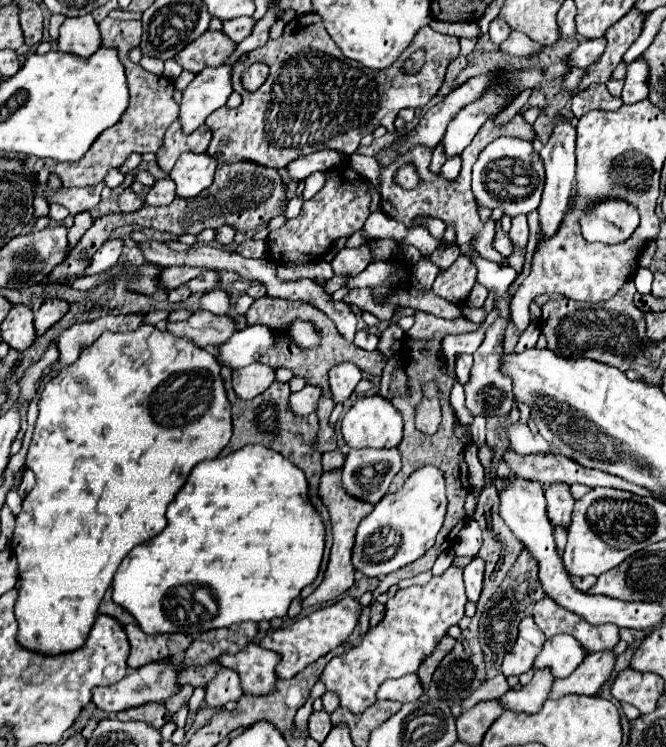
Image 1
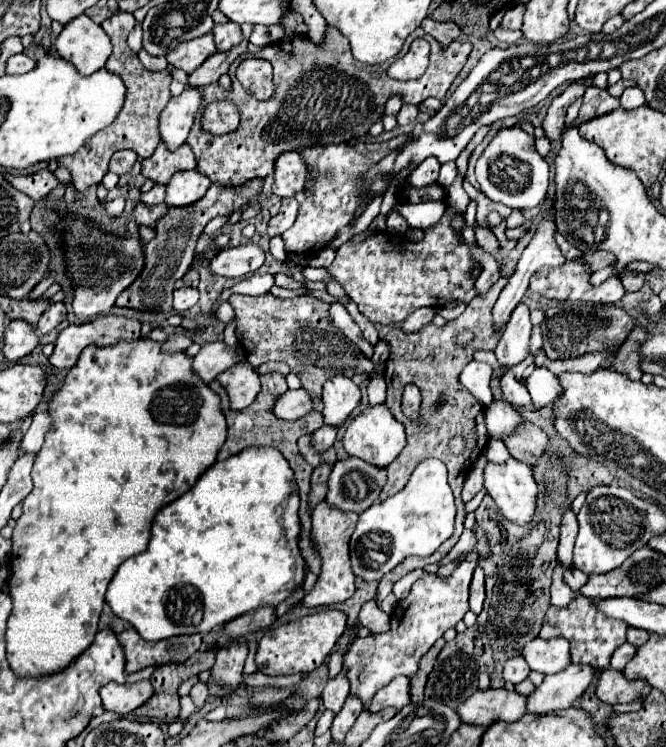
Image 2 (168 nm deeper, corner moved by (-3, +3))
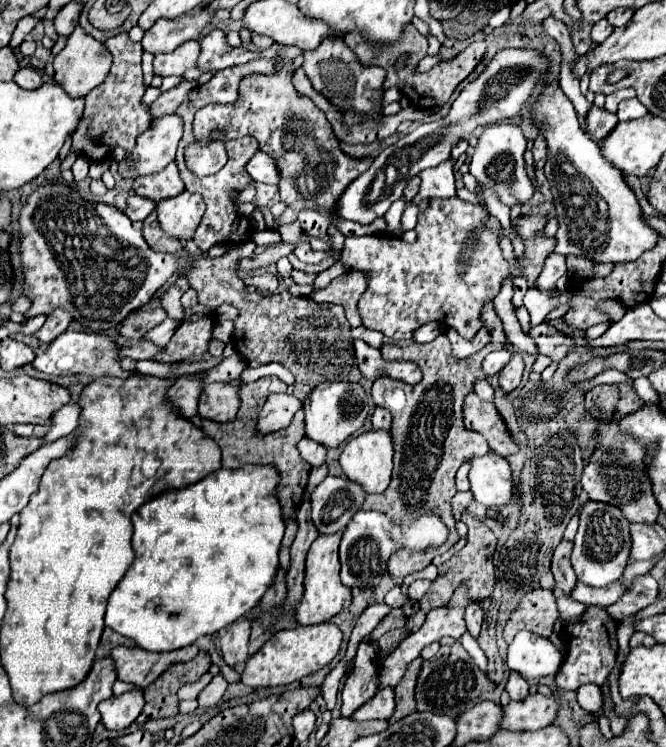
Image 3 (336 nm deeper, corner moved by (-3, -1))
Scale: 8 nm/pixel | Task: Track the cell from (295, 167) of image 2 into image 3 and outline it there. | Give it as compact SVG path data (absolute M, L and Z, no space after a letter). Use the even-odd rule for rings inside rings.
M262 151L256 153L256 155L252 157L252 161L248 161L246 173L252 177L252 181L268 183L268 185L278 185L278 179L280 179L274 159L268 157L268 155L264 155Z

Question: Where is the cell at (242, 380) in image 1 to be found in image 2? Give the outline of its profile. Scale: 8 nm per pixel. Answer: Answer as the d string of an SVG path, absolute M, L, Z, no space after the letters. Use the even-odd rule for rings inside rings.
M248 361L236 363L232 369L224 371L218 381L226 387L230 395L230 405L236 411L246 409L260 393L260 375Z

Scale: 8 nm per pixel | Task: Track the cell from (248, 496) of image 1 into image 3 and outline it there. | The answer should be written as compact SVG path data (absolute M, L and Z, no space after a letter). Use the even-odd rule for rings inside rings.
M244 465L242 469L236 471L228 471L228 469L218 469L212 475L186 485L182 489L166 489L160 495L152 497L150 501L144 503L144 507L140 507L134 515L132 515L132 525L134 525L134 537L132 537L132 549L134 549L134 563L130 565L130 569L126 571L126 575L120 579L118 587L112 591L110 599L108 599L108 609L106 609L106 625L110 629L114 629L116 633L136 641L138 647L144 647L146 651L176 651L182 647L192 645L198 637L202 635L214 635L220 629L232 625L234 621L238 621L246 611L254 609L262 595L266 593L266 589L272 585L272 579L278 571L278 549L284 537L284 521L282 521L282 509L280 503L276 499L276 487L278 487L278 473L276 469L268 467L268 465Z

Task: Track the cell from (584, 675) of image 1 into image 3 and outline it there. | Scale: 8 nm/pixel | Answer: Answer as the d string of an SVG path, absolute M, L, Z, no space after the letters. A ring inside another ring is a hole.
M540 693L530 695L526 701L510 701L504 707L500 729L508 731L536 731L550 725L556 717L558 701Z

